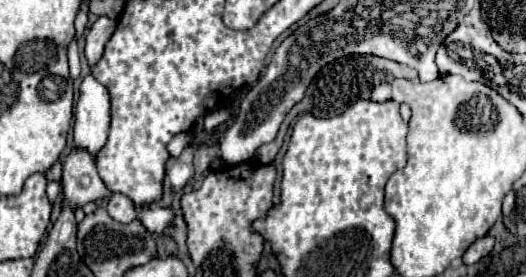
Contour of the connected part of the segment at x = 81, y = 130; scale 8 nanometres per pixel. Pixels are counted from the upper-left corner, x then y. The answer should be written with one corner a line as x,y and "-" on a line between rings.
85,76
75,112
75,146
89,152
93,158
105,146
111,126
109,92
103,84

